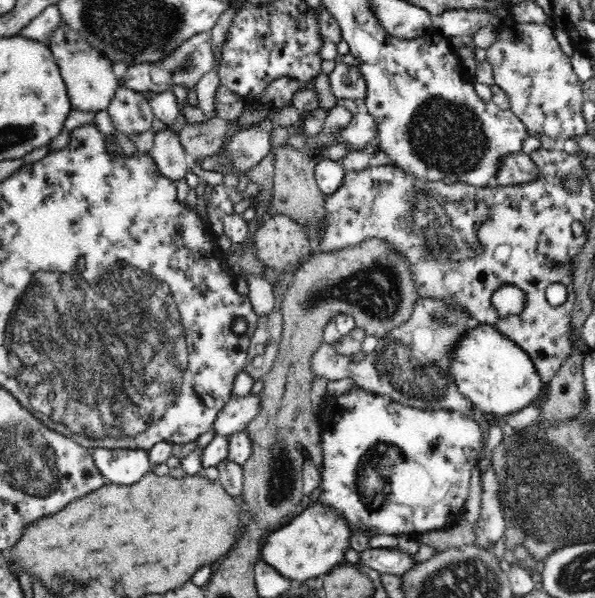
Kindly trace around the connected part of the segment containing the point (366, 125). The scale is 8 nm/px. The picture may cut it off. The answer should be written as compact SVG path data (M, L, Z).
M356 112L350 118L350 124L334 132L334 140L345 144L347 150L363 150L375 141L375 122L368 113Z

